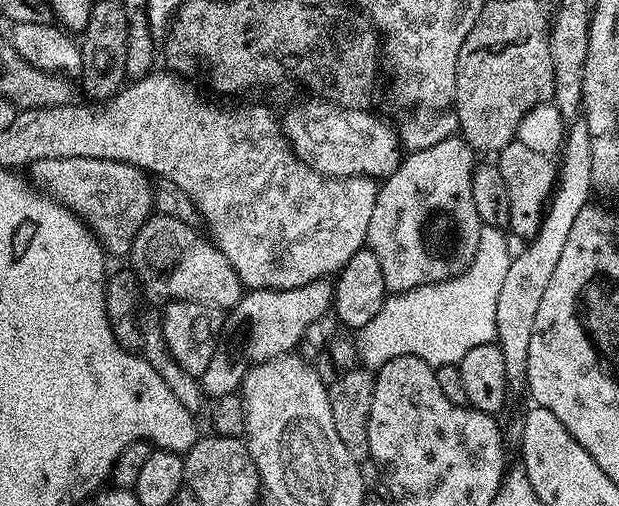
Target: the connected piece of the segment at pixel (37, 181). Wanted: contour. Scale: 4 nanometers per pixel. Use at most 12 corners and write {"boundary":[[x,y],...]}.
{"boundary":[[42,158],[31,183],[127,257],[153,215],[133,164]]}

